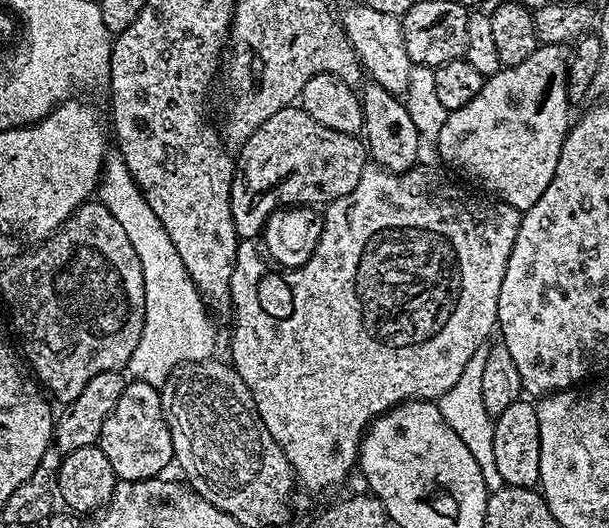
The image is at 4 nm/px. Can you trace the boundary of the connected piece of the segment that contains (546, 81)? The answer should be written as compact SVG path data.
M540 45L533 55L529 55L529 59L525 59L525 63L508 65L486 78L481 91L477 91L470 103L448 112L445 127L441 127L437 138L440 159L449 168L460 169L465 176L472 177L480 185L480 190L488 189L483 191L492 198L520 211L533 207L533 203L545 195L545 187L549 187L553 171L557 171L557 159L561 155L563 140L567 137L568 56L568 50L562 45Z

